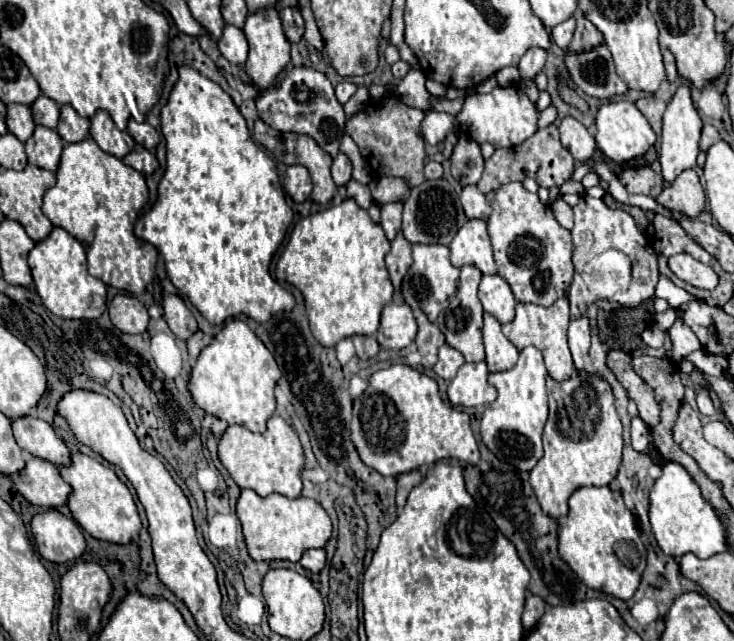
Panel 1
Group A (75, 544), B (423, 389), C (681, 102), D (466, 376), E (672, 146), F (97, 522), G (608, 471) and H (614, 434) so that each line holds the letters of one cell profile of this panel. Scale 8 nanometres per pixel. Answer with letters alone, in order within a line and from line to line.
A
B
C E
D
F
G H

